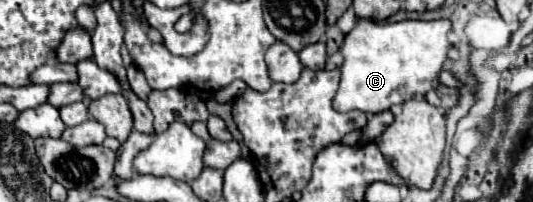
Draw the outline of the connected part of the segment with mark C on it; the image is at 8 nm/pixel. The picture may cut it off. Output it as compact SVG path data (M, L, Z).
M358 20L356 28L346 34L340 48L344 64L340 68L342 76L334 108L338 112L360 110L366 114L378 114L414 96L426 96L438 86L438 76L450 60L450 30L450 20L404 20L394 24Z

